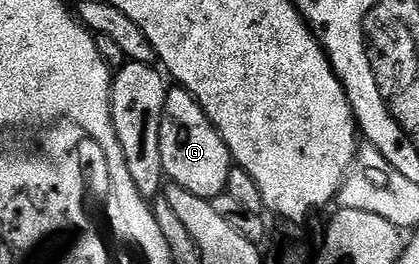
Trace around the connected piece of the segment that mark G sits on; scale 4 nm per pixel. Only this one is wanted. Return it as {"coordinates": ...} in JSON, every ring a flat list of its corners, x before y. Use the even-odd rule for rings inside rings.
{"coordinates":[[178,87,168,88,165,99,165,111,161,119,161,163,166,180,170,184,185,187,185,191,193,191,195,197,214,199,227,191,227,180,233,168,229,147,221,139,194,95]]}

